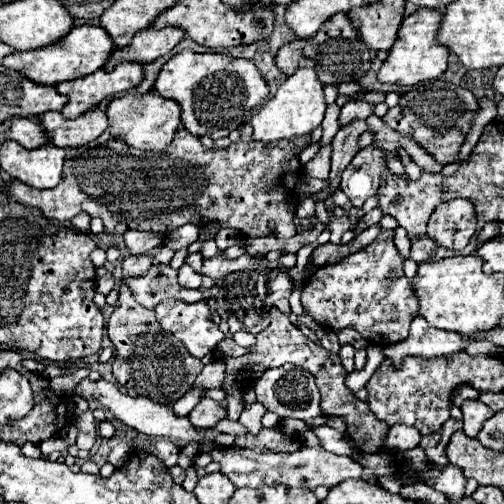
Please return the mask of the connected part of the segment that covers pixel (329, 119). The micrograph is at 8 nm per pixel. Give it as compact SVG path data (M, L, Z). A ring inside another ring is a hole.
M338 104L328 106L326 116L324 116L324 120L322 120L322 128L324 128L324 134L322 134L322 140L320 140L322 146L324 146L324 144L330 144L330 142L332 142L332 136L340 130L340 126L338 126L338 116L340 116L340 106L338 106Z

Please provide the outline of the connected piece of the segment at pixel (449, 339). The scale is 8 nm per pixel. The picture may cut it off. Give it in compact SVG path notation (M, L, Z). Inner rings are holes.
M418 316L412 322L410 336L402 342L386 346L384 354L394 364L398 364L406 356L432 358L432 356L446 356L452 352L460 352L460 350L464 350L464 346L468 342L474 342L474 340L464 338L454 332L444 332L444 330L432 328L432 326L428 326L428 322L422 316Z

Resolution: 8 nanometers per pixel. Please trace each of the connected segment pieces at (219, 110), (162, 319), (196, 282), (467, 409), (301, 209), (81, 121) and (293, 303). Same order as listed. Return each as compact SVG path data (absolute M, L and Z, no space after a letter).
M190 50L180 52L178 56L174 56L160 72L156 86L160 96L176 100L182 108L182 126L192 132L194 136L204 136L208 134L212 140L224 138L228 136L232 130L236 130L244 118L240 118L240 110L254 110L262 104L262 100L270 94L266 80L262 78L262 74L258 72L258 68L242 58L232 58L232 56L224 56L224 54L194 54Z
M162 300L154 314L160 326L174 334L196 358L204 358L214 352L216 344L224 338L218 324L210 318L206 300L194 304L182 300Z
M184 264L180 270L178 270L178 282L186 288L200 288L202 286L202 274L194 272L188 264Z
M468 400L468 402L462 404L462 414L464 414L464 420L462 420L464 422L464 434L470 436L470 438L474 438L480 432L482 424L494 412L484 402L480 402L480 400Z
M312 198L300 200L298 206L296 206L296 218L304 220L304 218L312 218L312 216L314 216L314 202L312 202Z
M90 110L74 120L64 118L60 112L46 112L40 116L40 122L52 144L60 148L86 146L108 128L108 116L102 110Z
M297 284L296 286L294 286L292 288L291 295L288 299L290 303L291 311L297 316L306 313L305 310L303 309L302 302L301 302L302 288L303 285L301 284Z

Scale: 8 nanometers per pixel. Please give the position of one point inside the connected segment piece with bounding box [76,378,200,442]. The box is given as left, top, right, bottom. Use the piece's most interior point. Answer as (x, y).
(149, 418)

